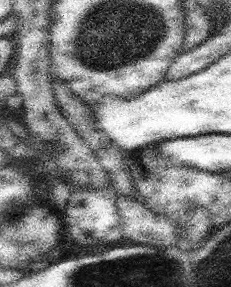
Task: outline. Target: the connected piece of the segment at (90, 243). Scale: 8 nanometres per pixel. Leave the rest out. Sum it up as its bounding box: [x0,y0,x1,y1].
[63,185,124,252]

